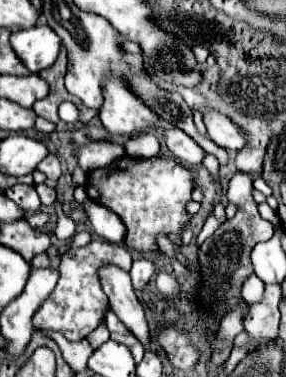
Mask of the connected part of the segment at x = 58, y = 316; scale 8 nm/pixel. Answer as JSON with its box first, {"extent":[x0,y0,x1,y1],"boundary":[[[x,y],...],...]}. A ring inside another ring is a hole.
{"extent":[33,240,133,340],"boundary":[[[93,240],[87,246],[64,253],[58,268],[59,279],[55,290],[33,316],[33,326],[57,330],[67,340],[83,340],[103,322],[105,312],[109,310],[109,300],[105,298],[97,270],[105,264],[115,264],[123,270],[129,270],[131,262],[133,258],[123,244],[111,244],[107,240]]]}

